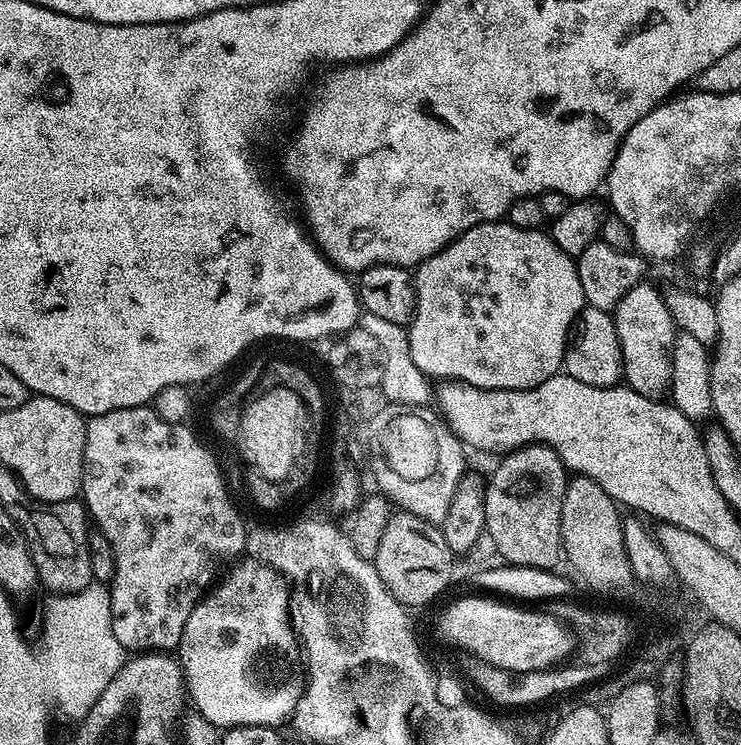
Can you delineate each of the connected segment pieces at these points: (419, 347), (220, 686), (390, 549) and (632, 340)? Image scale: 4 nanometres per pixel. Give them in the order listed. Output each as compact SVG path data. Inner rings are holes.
M507 222L479 224L466 230L442 250L438 250L438 254L415 265L414 283L416 309L412 315L412 323L407 325L410 358L414 358L414 366L418 366L418 370L422 370L422 374L426 377L440 376L439 378L444 380L460 380L464 384L486 390L526 390L546 382L546 378L557 375L564 367L564 352L568 348L568 337L572 331L572 325L576 323L581 310L586 306L582 294L582 282L578 282L575 259L562 251L552 241L547 231L539 228L518 230L518 226Z
M255 558L241 559L236 566L190 610L186 630L182 630L178 659L184 669L191 703L192 700L196 703L195 711L217 729L280 726L298 706L302 691L302 676L296 673L296 663L302 660L302 645L292 626L292 617L288 615L290 584L271 566Z
M400 510L392 515L390 522L386 522L374 563L382 582L396 601L415 610L438 599L447 590L452 580L452 560L454 554L450 546L446 546L444 533L437 525Z
M648 283L634 286L634 290L618 302L614 319L624 363L623 383L646 398L658 400L672 387L672 353L676 350L678 329L664 301L664 292Z

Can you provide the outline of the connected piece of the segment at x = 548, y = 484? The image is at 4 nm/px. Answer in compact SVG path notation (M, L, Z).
M527 444L503 455L500 464L485 483L484 505L486 506L485 533L493 540L493 551L507 565L555 569L561 561L561 512L566 486L570 479L567 468L558 454L548 444Z

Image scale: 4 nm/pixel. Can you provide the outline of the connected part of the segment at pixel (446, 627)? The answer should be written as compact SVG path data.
M484 594L476 595L478 596L464 596L445 610L440 628L449 640L449 645L464 649L486 663L510 671L542 671L563 665L569 659L567 656L571 650L573 653L577 647L577 637L563 619L560 621L548 612L531 612L533 609L528 606L501 602Z

